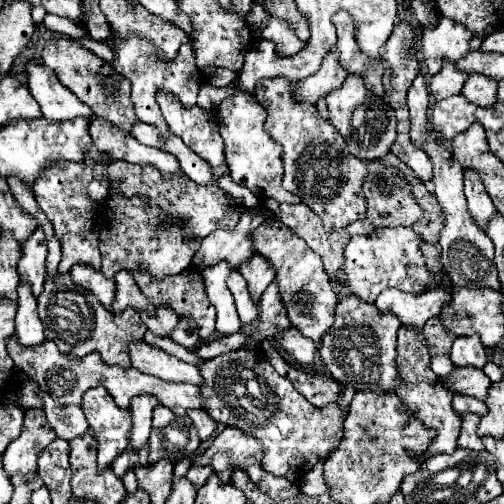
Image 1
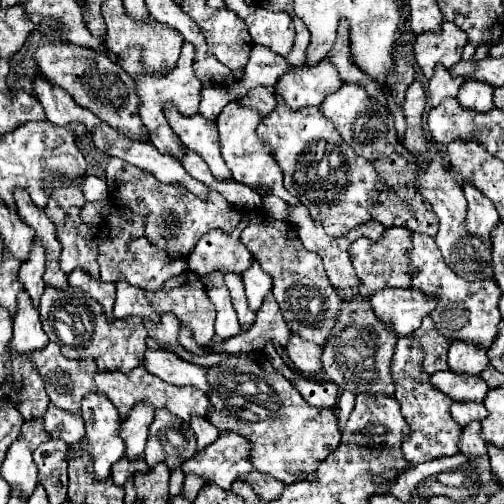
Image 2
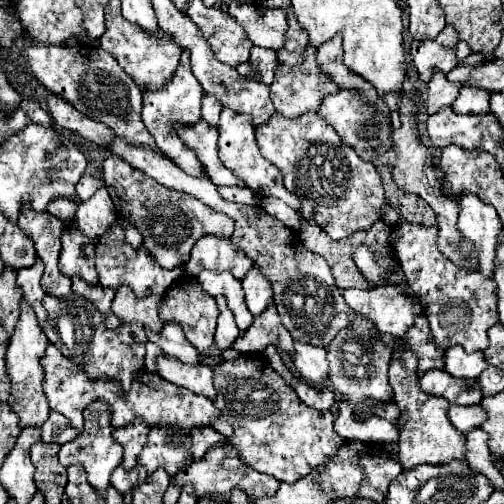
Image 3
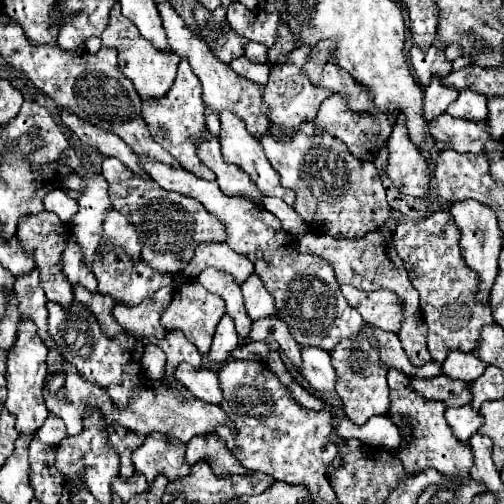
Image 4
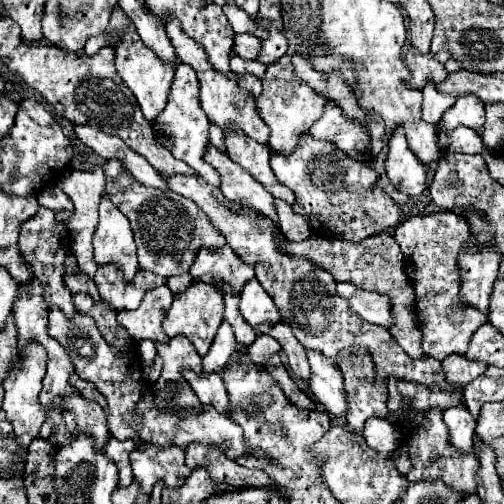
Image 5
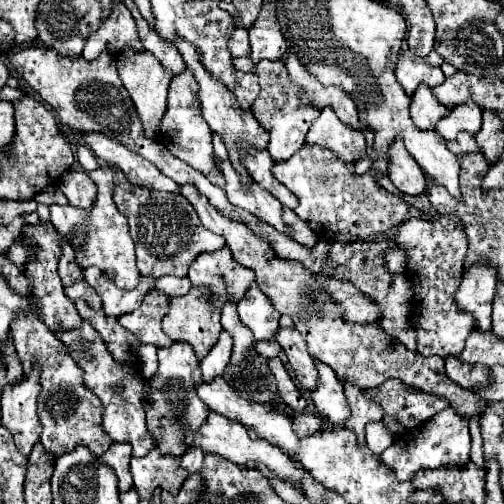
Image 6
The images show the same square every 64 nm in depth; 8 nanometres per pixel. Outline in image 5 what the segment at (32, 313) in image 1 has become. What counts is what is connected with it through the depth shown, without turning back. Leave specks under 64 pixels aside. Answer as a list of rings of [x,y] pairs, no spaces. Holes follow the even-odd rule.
[[[28,344],[28,348],[24,348],[24,356],[20,356],[20,360],[16,362],[16,368],[12,368],[12,376],[8,376],[8,380],[4,380],[4,412],[8,416],[8,420],[14,424],[14,434],[16,434],[16,442],[22,444],[24,448],[28,448],[28,444],[38,438],[40,426],[44,424],[46,416],[44,416],[44,408],[40,408],[40,400],[38,394],[42,390],[42,378],[44,378],[44,368],[46,368],[46,356],[44,356],[44,348],[40,348],[40,344]]]

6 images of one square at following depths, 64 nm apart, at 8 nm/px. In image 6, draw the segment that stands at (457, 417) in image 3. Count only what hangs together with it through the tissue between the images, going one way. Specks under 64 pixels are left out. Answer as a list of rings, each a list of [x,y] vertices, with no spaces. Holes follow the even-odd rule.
[[[444,408],[436,416],[432,416],[422,430],[416,430],[412,436],[396,440],[390,448],[386,448],[380,458],[394,468],[398,480],[410,480],[422,468],[438,468],[442,464],[464,466],[470,460],[470,432],[468,420],[464,416],[456,416],[452,408]]]

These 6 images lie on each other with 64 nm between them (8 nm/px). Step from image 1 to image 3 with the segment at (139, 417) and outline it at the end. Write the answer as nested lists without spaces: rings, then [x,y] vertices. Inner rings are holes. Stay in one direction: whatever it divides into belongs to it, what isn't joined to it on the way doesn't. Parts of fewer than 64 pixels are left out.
[[[136,420],[136,424],[130,424],[130,426],[114,430],[116,442],[120,442],[122,448],[124,448],[122,466],[126,470],[132,470],[136,466],[136,456],[142,452],[144,444],[146,444],[148,430],[150,430],[148,424],[140,424],[140,420]]]

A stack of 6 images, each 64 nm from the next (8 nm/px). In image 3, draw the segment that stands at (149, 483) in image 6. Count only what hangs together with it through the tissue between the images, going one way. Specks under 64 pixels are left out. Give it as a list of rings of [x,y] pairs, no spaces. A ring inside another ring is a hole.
[[[150,428],[148,442],[138,456],[138,464],[146,466],[148,474],[156,468],[164,468],[170,476],[176,476],[192,462],[192,452],[188,452],[190,442],[190,436],[180,436],[176,428]]]

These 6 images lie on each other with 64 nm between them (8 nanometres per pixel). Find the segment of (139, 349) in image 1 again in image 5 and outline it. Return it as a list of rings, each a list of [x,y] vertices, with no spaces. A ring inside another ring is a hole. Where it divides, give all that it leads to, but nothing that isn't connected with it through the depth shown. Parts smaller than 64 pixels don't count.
[[[184,370],[182,376],[188,380],[188,384],[192,386],[192,390],[196,392],[196,396],[200,398],[202,404],[210,404],[218,412],[226,414],[226,408],[230,406],[230,400],[228,400],[228,392],[224,388],[224,382],[222,382],[220,374],[212,374],[212,376],[200,374],[198,376],[196,372]]]

